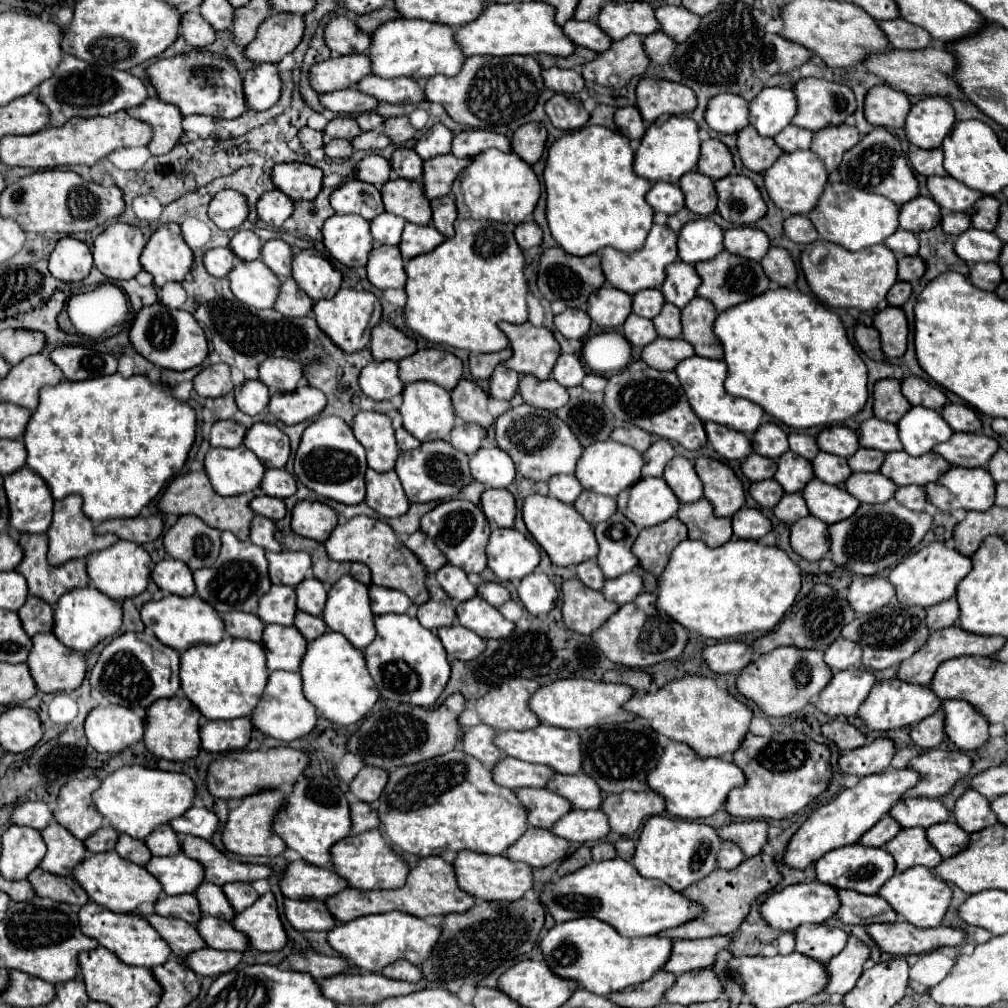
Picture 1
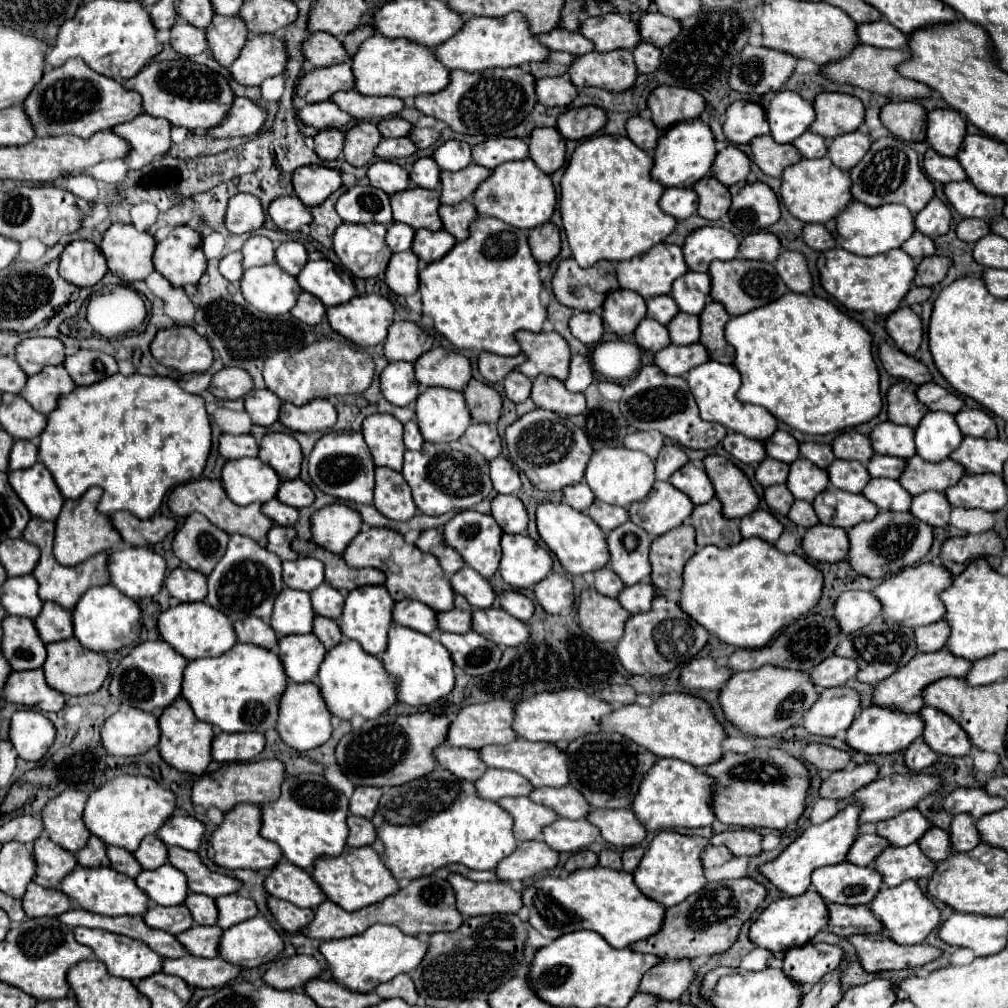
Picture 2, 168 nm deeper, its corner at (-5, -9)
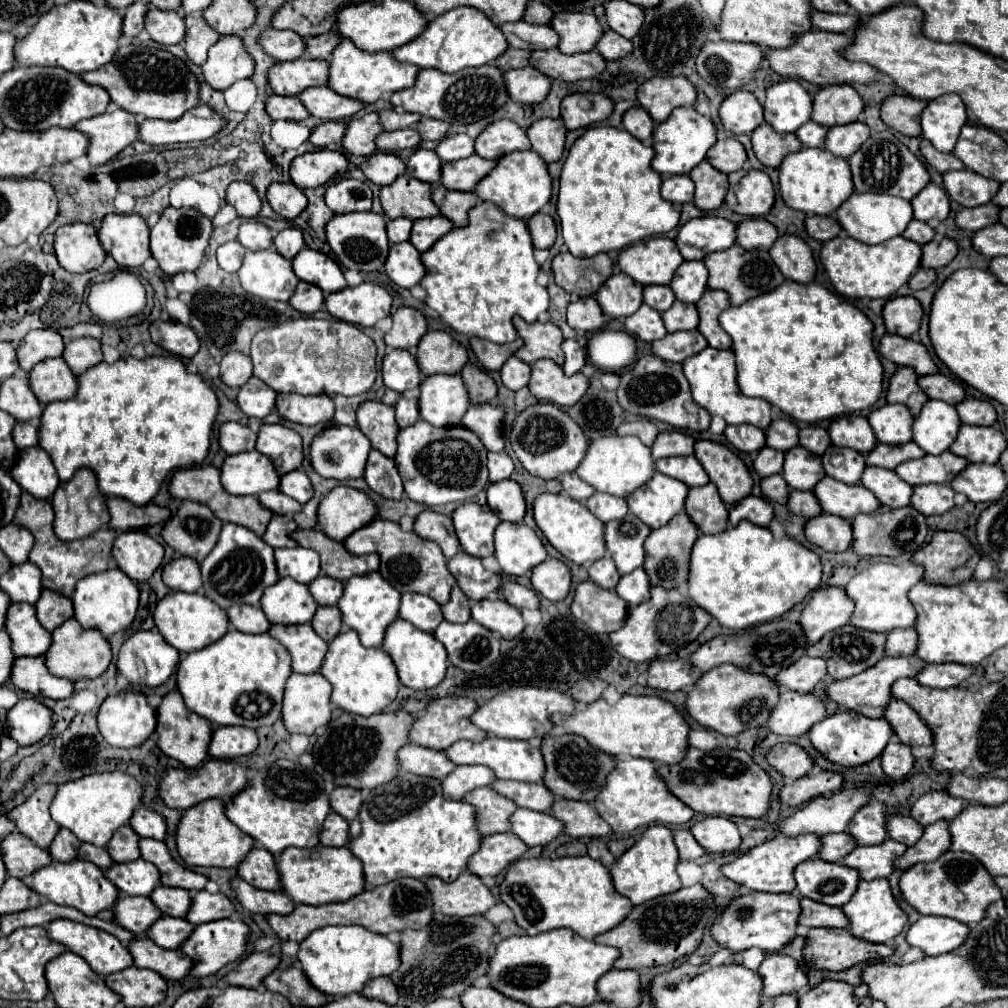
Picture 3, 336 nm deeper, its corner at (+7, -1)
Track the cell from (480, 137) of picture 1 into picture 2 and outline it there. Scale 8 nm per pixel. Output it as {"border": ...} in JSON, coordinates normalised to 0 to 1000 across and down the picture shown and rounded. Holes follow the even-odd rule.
{"border":[[[491,137],[477,141],[469,147],[469,161],[479,163],[481,167],[493,167],[505,159],[519,159],[525,155],[523,141],[517,137]]]}

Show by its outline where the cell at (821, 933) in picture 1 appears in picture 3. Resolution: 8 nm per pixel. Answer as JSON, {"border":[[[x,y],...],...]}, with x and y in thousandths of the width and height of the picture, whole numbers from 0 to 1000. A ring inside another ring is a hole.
{"border":[[[763,946],[753,958],[759,988],[773,988],[793,984],[801,978],[801,964],[793,954],[781,946]]]}

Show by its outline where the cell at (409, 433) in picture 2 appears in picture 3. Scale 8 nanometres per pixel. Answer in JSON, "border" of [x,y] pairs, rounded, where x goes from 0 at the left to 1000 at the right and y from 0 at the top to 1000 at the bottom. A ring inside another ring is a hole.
{"border":[[[398,395],[392,403],[392,415],[394,415],[394,423],[396,425],[404,425],[410,423],[416,413],[414,413],[414,397],[402,397]]]}

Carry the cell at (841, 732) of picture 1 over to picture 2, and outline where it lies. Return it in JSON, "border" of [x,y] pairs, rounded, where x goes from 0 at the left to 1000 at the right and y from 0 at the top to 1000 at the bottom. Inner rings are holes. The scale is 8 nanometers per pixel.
{"border":[[[803,738],[799,744],[797,744],[797,750],[795,750],[801,758],[809,760],[811,764],[822,764],[822,766],[828,766],[828,764],[836,764],[844,752],[840,746],[836,744],[828,744],[824,740],[818,740],[818,738]]]}

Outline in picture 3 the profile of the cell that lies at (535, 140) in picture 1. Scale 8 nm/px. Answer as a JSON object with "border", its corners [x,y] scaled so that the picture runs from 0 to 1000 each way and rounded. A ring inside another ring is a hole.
{"border":[[[539,117],[523,127],[523,137],[527,141],[527,149],[531,149],[541,161],[553,161],[561,149],[561,131],[563,127],[557,119]]]}

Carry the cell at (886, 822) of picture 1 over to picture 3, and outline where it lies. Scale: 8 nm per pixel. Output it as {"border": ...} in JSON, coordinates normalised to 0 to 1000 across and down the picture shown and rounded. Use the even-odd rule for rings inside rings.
{"border":[[[834,825],[834,827],[822,827],[814,831],[814,845],[813,851],[822,853],[822,855],[834,855],[832,851],[838,851],[844,843],[850,841],[848,831],[842,825]]]}

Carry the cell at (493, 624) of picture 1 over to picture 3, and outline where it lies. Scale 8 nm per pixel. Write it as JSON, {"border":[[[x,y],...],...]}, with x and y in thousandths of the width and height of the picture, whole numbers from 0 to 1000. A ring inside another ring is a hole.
{"border":[[[475,595],[467,601],[467,611],[471,617],[497,629],[499,633],[511,633],[521,623],[515,605],[499,595]]]}

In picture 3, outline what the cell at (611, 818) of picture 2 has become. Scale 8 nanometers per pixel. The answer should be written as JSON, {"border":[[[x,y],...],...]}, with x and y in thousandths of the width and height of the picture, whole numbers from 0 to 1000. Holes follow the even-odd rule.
{"border":[[[553,792],[547,802],[547,808],[561,815],[561,825],[568,831],[598,831],[608,827],[604,817],[584,796]]]}

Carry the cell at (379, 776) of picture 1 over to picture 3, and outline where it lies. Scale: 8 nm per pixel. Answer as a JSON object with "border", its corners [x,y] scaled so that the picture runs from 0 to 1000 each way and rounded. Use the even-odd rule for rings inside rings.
{"border":[[[334,780],[328,786],[328,802],[342,813],[348,815],[350,812],[354,812],[356,800],[358,800],[358,784],[348,780]]]}

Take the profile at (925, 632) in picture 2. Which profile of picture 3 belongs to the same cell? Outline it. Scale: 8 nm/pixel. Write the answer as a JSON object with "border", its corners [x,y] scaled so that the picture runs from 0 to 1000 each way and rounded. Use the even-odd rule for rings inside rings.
{"border":[[[888,623],[880,631],[880,651],[902,651],[910,647],[910,625]]]}

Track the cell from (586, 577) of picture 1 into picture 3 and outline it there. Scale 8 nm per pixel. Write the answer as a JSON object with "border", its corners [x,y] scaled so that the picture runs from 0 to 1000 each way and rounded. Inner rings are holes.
{"border":[[[602,550],[594,556],[590,556],[586,562],[584,562],[584,575],[590,577],[592,581],[596,583],[604,583],[608,585],[614,577],[614,569],[612,569],[612,563],[608,560],[608,554]]]}

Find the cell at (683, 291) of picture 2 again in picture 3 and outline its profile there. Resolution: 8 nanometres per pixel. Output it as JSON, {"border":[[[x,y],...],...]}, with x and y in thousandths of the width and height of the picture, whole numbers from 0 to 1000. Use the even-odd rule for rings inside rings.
{"border":[[[678,260],[666,282],[668,292],[674,300],[682,300],[682,302],[689,302],[695,292],[701,286],[701,266],[697,260]]]}

